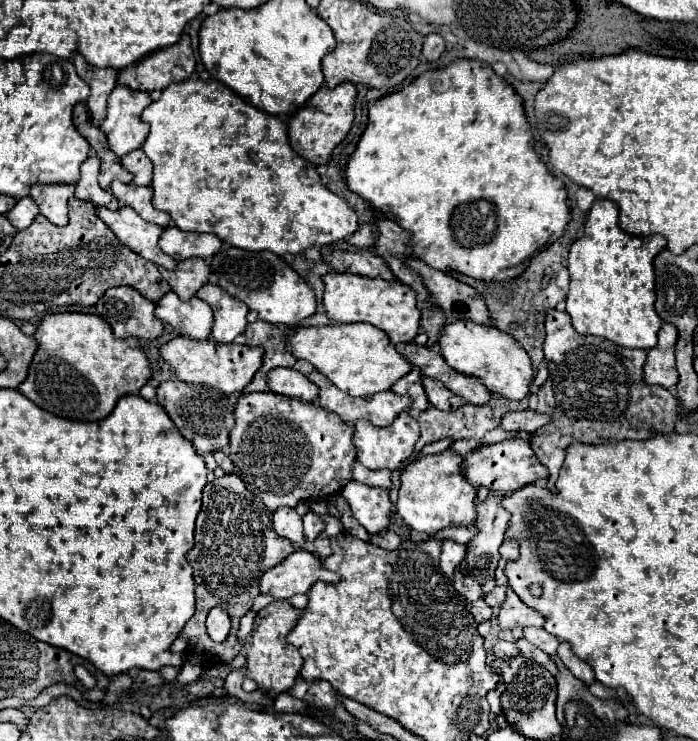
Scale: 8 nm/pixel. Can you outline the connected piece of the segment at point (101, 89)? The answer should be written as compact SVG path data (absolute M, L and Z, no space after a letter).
M82 54L74 56L74 66L78 76L90 86L90 98L88 98L88 108L92 114L92 124L102 124L106 116L106 100L112 88L116 86L116 70L114 68L96 68L86 62Z

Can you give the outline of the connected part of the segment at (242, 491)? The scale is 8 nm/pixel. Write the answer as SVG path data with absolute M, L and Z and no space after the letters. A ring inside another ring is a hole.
M226 474L204 486L202 510L196 520L194 548L186 556L194 568L196 612L180 632L180 636L190 644L192 654L196 654L202 664L230 662L240 654L242 642L238 642L236 636L238 624L240 618L252 608L254 598L260 594L260 576L268 568L286 560L292 552L294 546L274 532L272 512L266 512L262 500L248 492L236 474ZM214 606L224 608L232 618L230 636L220 644L210 640L204 624L208 610Z

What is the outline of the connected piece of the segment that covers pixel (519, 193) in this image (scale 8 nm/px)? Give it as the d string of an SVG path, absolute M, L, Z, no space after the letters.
M456 60L444 68L428 70L424 74L420 74L420 78L410 82L404 90L398 90L394 94L388 94L384 98L370 102L368 104L368 126L358 142L356 152L348 160L346 184L352 192L362 196L366 202L370 202L370 206L376 212L394 220L400 228L412 232L412 248L414 248L416 258L424 260L426 264L430 264L436 270L458 272L458 274L466 274L470 278L486 280L486 282L510 280L510 278L516 278L518 274L522 274L526 270L528 262L532 260L532 256L538 254L540 250L544 250L554 240L558 240L562 236L566 224L572 220L572 214L570 214L570 208L566 202L568 190L566 190L564 182L548 172L546 164L542 162L540 154L534 148L534 136L532 136L528 120L526 120L522 98L516 94L516 90L504 78L500 78L492 70L490 64L480 62L480 60Z

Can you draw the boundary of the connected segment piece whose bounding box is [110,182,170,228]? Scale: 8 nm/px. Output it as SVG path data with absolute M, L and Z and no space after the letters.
M112 182L110 192L118 198L120 206L132 206L142 218L148 222L154 222L162 228L170 224L170 216L162 210L156 210L152 206L152 188L150 186L136 186L136 184L122 184L122 182Z

